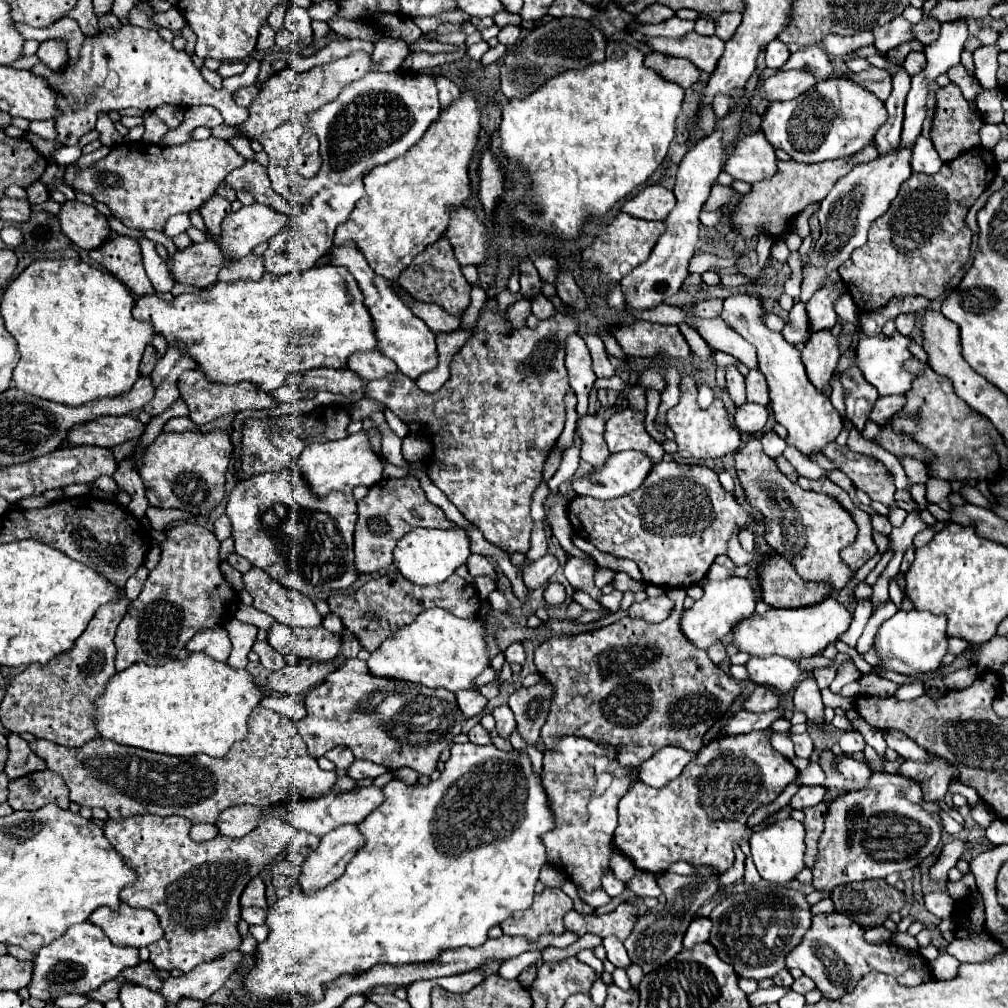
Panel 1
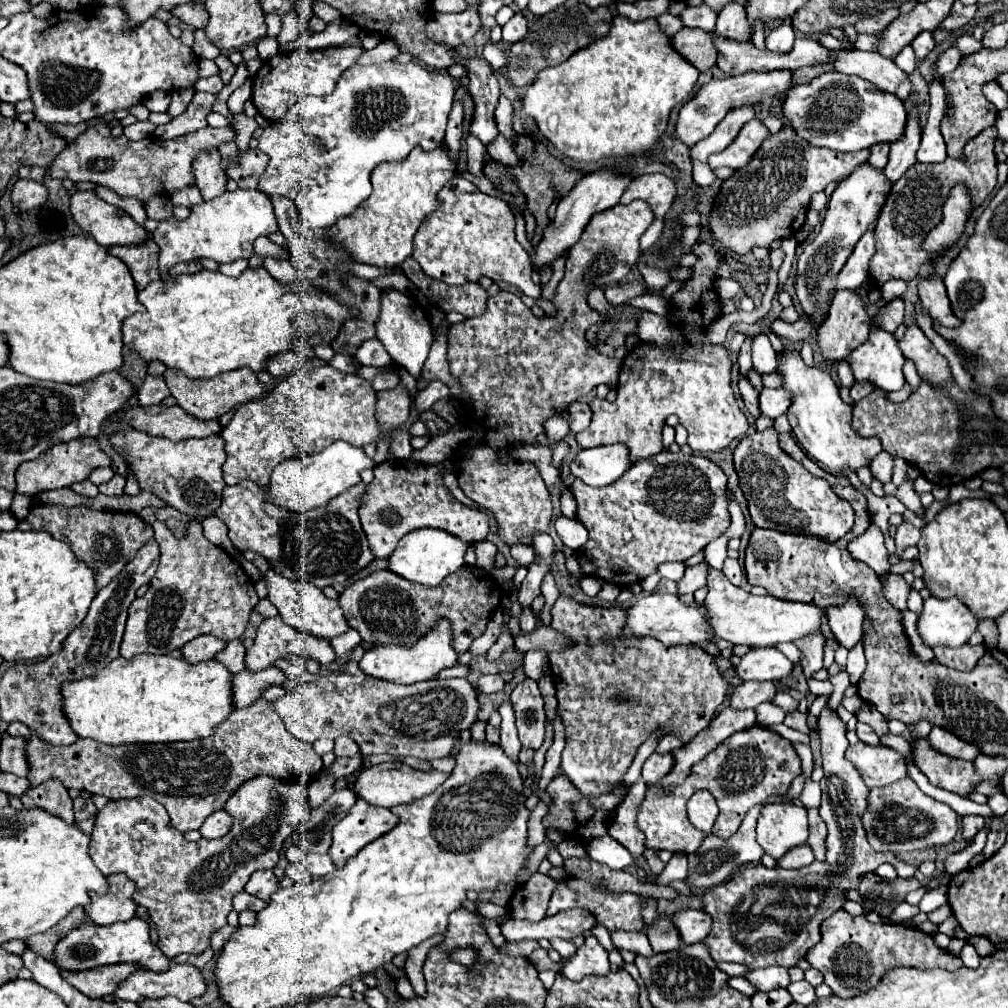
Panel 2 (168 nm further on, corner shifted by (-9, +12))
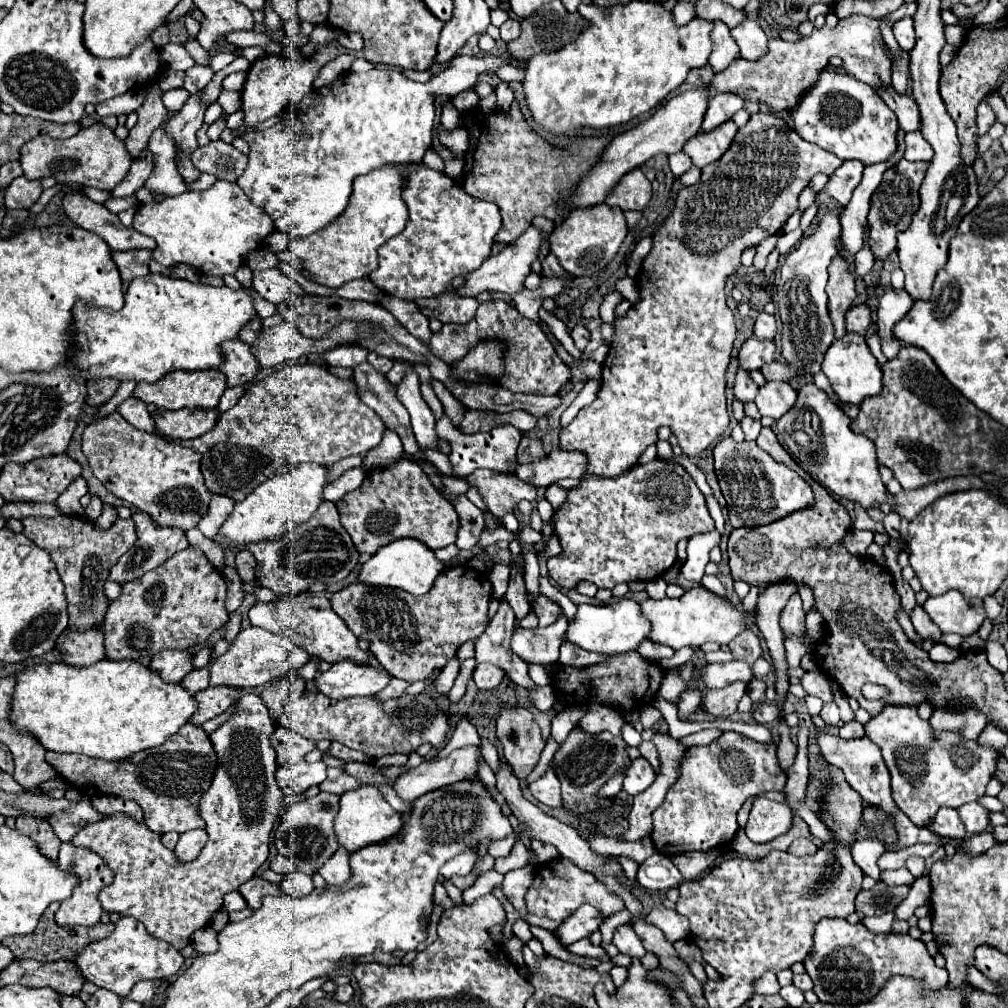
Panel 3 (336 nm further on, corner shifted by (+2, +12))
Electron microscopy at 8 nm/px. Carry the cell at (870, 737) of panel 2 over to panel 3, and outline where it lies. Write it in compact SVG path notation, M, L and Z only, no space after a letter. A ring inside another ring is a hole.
M846 722L840 728L840 738L862 738L864 736L864 728L858 722Z

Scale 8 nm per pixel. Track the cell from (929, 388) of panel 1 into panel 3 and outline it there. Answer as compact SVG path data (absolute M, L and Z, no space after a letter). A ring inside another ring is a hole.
M888 286L884 290L884 294L878 300L878 308L876 308L878 336L882 340L894 340L892 326L908 314L912 304L914 304L914 300L910 294L906 294L906 290L896 290L892 286Z

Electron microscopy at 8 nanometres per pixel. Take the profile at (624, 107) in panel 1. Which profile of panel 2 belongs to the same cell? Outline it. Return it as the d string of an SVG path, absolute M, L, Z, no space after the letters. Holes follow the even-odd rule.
M615 16L605 40L597 40L575 52L567 62L545 68L537 74L537 80L527 88L521 100L523 112L533 118L545 140L575 162L601 162L609 156L645 158L657 146L659 136L665 134L671 110L691 96L699 72L707 72L715 66L715 58L717 50L711 34L705 30L681 28L669 42L655 20L629 22L623 16Z

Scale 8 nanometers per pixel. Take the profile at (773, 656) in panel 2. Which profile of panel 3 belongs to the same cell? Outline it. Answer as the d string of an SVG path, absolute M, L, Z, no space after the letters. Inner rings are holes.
M732 660L732 662L724 662L724 664L704 664L698 670L698 678L702 682L704 690L720 690L736 680L744 680L750 682L752 680L752 672L750 666L742 660Z

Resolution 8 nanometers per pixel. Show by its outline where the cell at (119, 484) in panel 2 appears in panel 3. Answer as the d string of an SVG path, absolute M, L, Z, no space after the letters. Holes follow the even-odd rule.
M92 496L92 502L90 506L84 510L84 518L88 522L96 522L96 518L102 514L102 500L98 496Z

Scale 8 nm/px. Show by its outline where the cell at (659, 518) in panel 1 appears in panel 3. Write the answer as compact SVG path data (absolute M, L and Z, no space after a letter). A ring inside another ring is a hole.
M652 460L652 462L648 462L648 464L644 464L644 466L634 466L632 470L628 470L628 472L624 472L624 474L620 474L620 476L616 476L616 478L600 478L600 476L588 476L588 478L582 478L582 482L576 486L576 488L572 488L572 490L568 490L568 498L566 498L566 502L558 508L558 512L556 512L556 536L560 538L560 544L562 544L562 554L560 556L556 556L556 558L550 558L548 560L548 574L550 574L550 578L558 584L558 586L562 586L562 588L574 588L578 582L582 582L582 580L590 580L590 582L594 582L598 588L608 588L608 590L612 590L616 584L622 584L622 582L634 582L634 580L642 580L642 582L646 582L646 580L654 580L654 578L660 578L662 576L662 572L666 572L668 568L672 568L674 564L676 564L676 544L678 544L678 540L680 538L690 538L692 534L696 534L696 532L708 532L708 530L712 530L714 528L714 520L710 518L710 514L708 514L708 508L706 508L706 502L704 502L704 494L698 490L698 486L694 484L694 480L688 476L688 472L682 468L682 466L678 466L678 464L672 464L672 462L668 462L668 460Z

